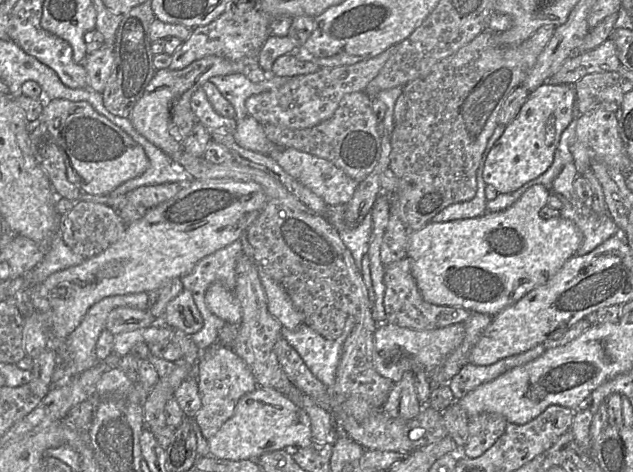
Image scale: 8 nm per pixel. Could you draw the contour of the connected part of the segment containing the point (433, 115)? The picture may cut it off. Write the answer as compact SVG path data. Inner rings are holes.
M545 25L535 31L530 38L518 46L497 46L496 33L483 31L477 35L471 42L460 48L453 55L442 59L433 68L432 71L425 77L418 78L407 83L403 87L403 94L407 102L407 110L403 121L394 126L391 134L391 154L389 169L398 179L398 186L393 195L390 196L391 205L389 210L388 224L383 236L381 244L381 262L387 266L393 262L399 261L407 256L407 245L410 236L422 229L429 223L435 215L451 204L469 201L474 198L477 192L476 171L478 169L481 157L486 148L489 138L492 136L496 126L498 125L499 112L508 97L508 95L526 79L530 71L533 69L539 55L542 53L549 40L551 39L555 27L553 25Z

